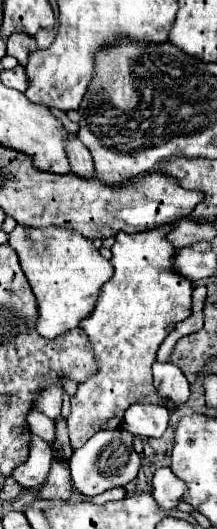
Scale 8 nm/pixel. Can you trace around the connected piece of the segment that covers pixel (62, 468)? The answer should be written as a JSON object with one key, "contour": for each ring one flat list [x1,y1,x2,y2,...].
{"contour":[[52,459,52,467,48,471,48,477,38,487,38,495,42,499,56,499,56,501,68,501,74,497,86,499,82,495,76,495,76,491,74,491,68,461,58,461,58,459]]}

